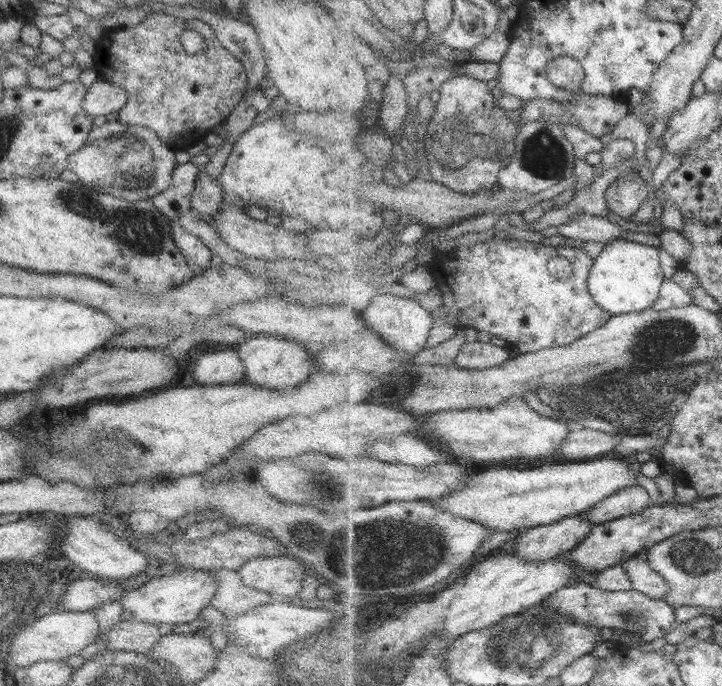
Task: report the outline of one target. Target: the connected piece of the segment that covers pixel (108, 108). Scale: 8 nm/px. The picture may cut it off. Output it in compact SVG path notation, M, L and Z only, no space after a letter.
M95 81L86 90L80 109L89 116L105 116L117 112L126 103L127 93L118 86L105 81Z

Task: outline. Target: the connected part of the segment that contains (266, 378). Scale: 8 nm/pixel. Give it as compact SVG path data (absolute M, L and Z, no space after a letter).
M261 333L255 338L246 337L234 346L235 352L244 366L244 382L255 386L273 386L269 390L279 390L285 386L297 386L307 380L313 370L313 356L297 342L279 336Z

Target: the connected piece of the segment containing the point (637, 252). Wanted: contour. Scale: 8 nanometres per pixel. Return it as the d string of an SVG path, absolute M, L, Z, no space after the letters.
M615 239L603 246L595 259L588 278L588 287L597 304L612 315L622 315L651 308L660 298L665 280L660 251L657 248L631 240Z

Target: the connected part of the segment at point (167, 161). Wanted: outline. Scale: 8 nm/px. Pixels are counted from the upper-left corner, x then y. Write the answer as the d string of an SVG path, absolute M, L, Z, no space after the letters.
M119 121L105 122L100 126L93 127L88 133L85 144L68 156L66 164L66 169L75 173L78 180L89 188L131 202L147 200L157 193L163 192L171 182L175 167L174 152L164 142L161 142L152 131Z

